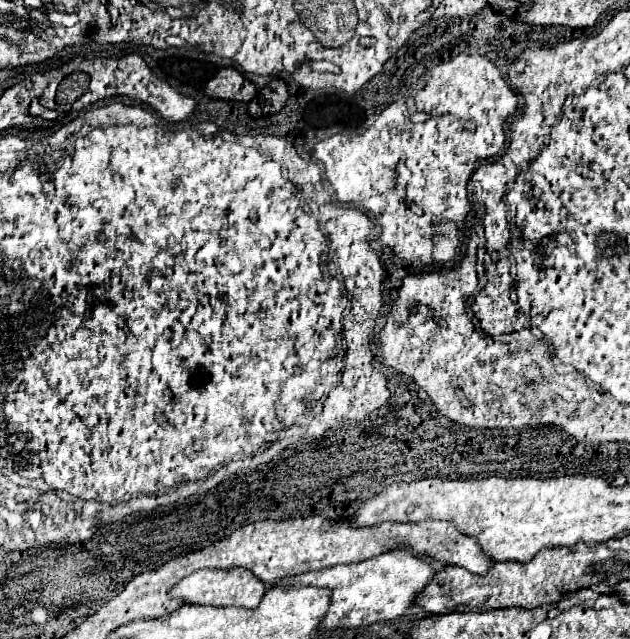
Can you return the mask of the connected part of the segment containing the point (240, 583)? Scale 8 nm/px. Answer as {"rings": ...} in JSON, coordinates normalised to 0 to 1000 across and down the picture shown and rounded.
{"rings":[[[363,889],[363,892],[313,892],[300,898],[294,908],[278,914],[268,923],[268,933],[281,933],[300,945],[316,948],[379,948],[379,951],[408,951],[421,930],[421,914],[408,908],[389,889]]]}

